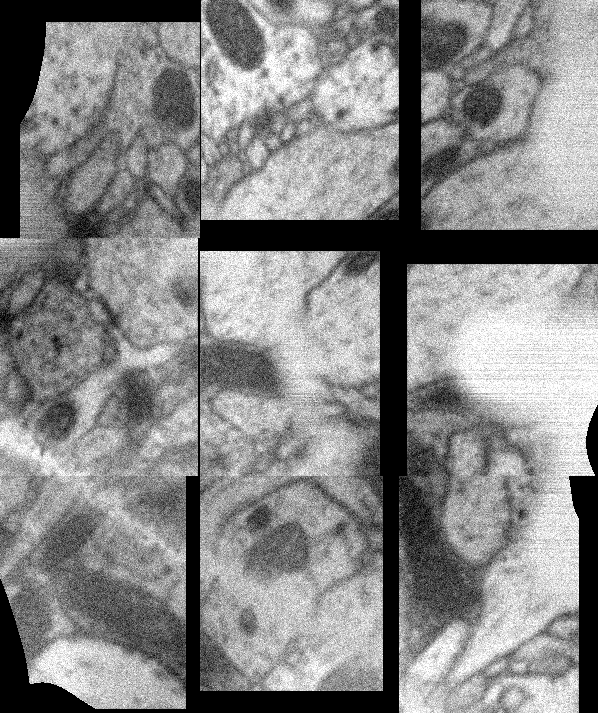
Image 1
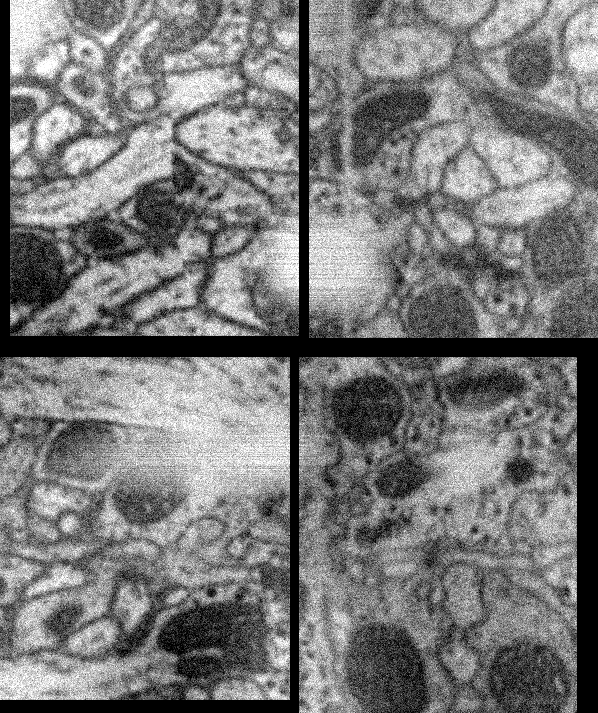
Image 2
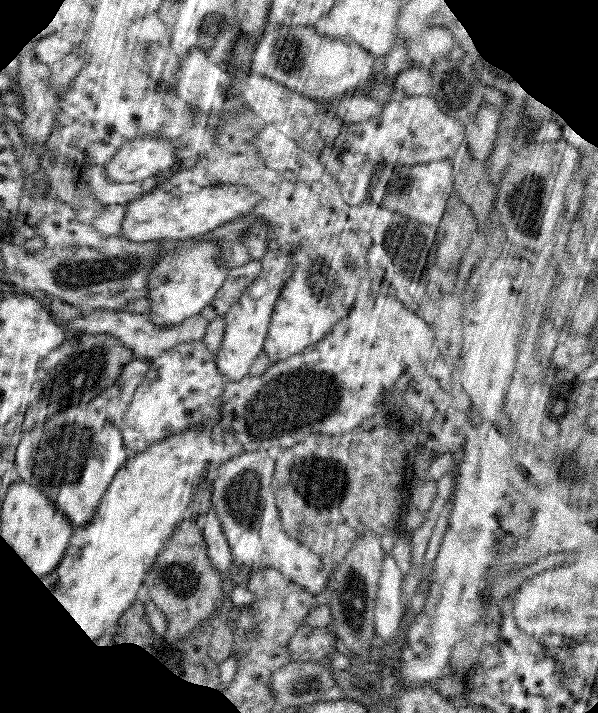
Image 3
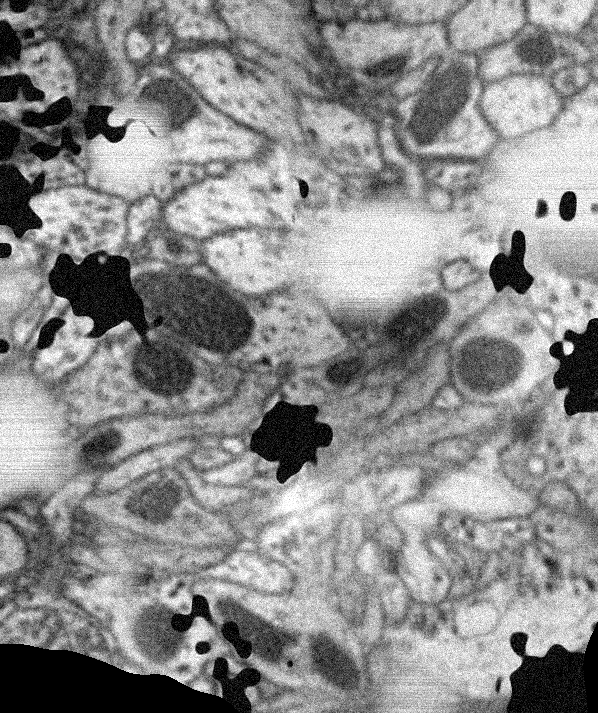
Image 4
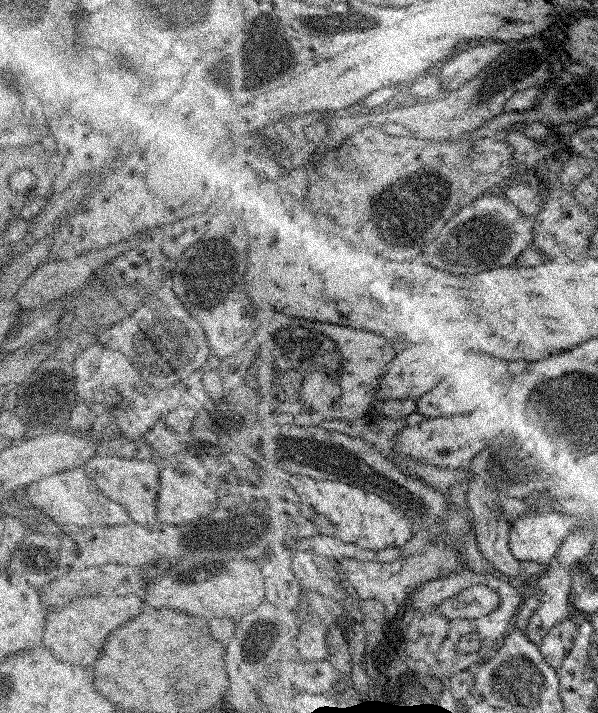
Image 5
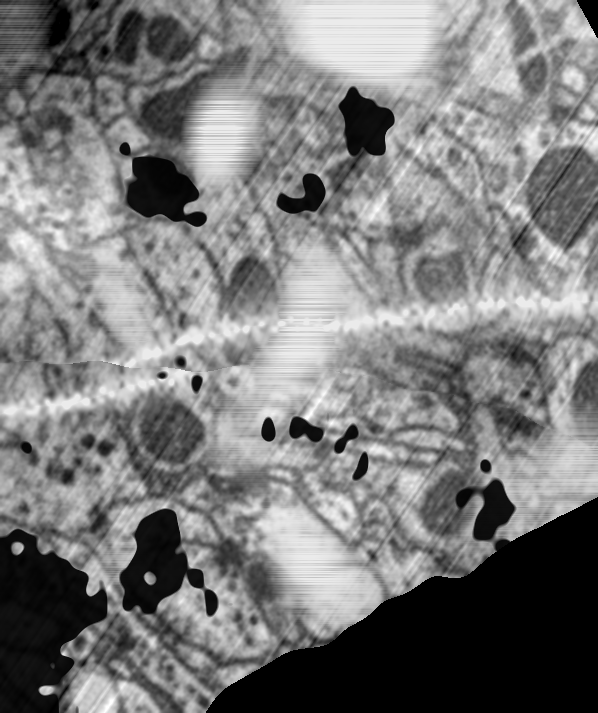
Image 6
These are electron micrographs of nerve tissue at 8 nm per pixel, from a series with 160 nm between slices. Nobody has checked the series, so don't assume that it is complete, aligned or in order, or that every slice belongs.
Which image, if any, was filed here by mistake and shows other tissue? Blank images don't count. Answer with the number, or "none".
1

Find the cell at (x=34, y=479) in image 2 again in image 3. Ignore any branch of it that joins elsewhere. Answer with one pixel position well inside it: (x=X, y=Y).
(x=241, y=497)

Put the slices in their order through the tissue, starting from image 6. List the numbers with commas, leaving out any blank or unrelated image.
6, 4, 3, 5, 2

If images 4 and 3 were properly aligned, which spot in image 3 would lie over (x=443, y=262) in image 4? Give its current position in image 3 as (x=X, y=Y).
(x=429, y=155)

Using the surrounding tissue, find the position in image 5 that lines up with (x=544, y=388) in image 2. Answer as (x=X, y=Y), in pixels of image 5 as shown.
(x=37, y=306)

